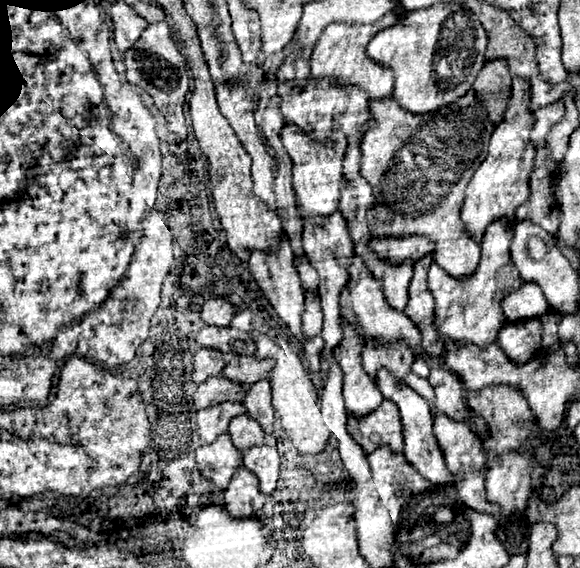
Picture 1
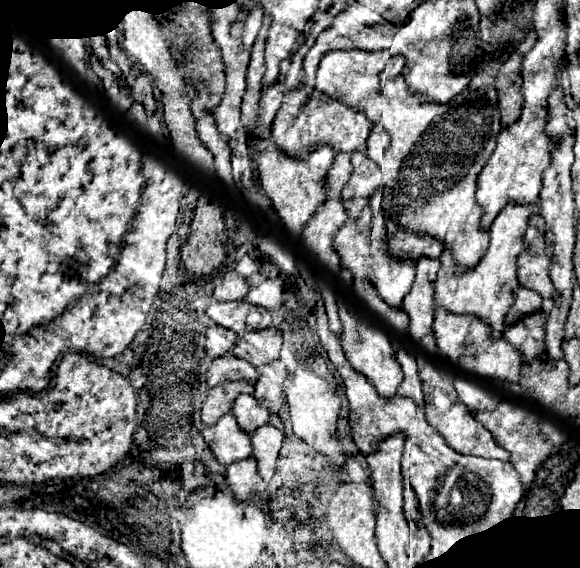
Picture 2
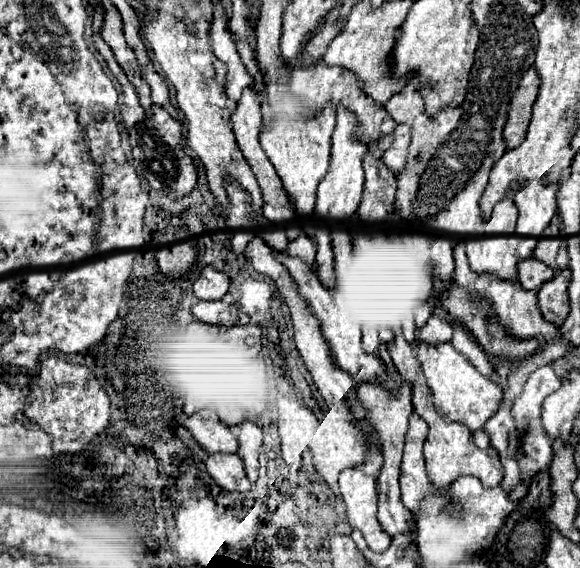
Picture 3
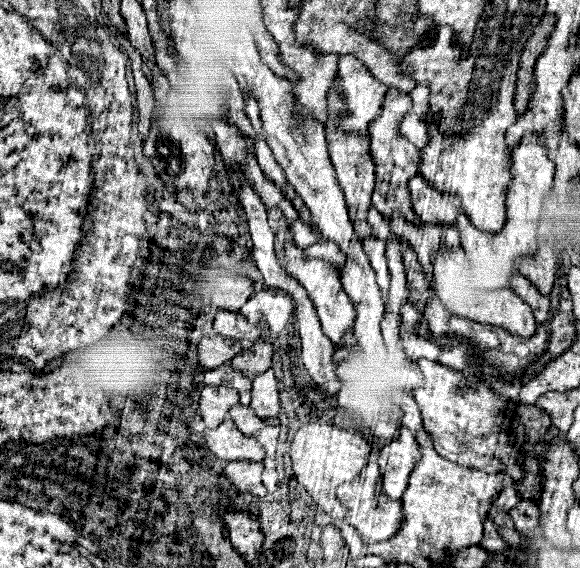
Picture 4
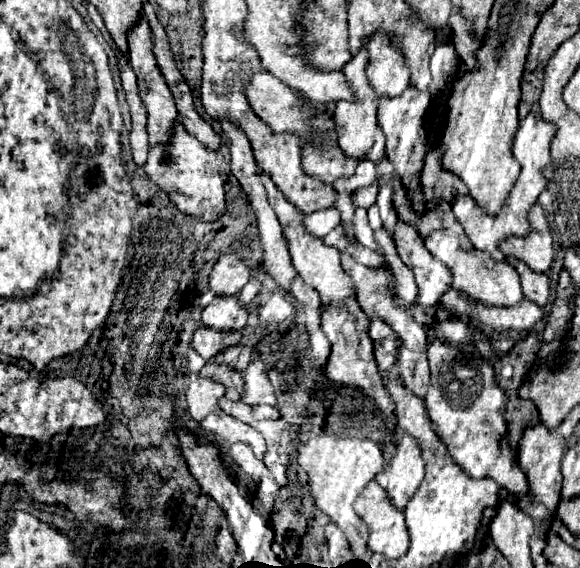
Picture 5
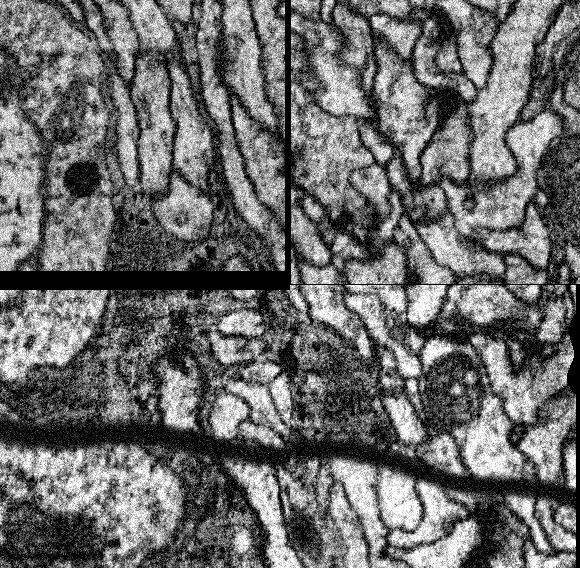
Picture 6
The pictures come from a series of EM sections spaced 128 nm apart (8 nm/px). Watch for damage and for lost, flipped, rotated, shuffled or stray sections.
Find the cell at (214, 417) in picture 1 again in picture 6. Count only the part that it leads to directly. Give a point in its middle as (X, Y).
(226, 413)

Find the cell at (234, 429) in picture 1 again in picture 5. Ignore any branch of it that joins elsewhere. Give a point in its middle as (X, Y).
(238, 410)

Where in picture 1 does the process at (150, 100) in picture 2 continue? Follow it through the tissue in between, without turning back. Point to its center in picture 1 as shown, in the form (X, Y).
(152, 14)

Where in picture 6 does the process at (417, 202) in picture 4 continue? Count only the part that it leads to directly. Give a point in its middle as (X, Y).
(448, 154)

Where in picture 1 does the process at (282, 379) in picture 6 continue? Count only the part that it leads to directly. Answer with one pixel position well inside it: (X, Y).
(260, 405)

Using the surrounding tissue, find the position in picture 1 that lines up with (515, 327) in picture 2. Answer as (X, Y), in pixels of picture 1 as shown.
(514, 316)

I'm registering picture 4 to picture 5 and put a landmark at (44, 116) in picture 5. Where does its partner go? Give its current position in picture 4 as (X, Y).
(54, 123)

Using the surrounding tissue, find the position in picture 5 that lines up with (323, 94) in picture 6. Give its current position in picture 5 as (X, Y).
(330, 92)

